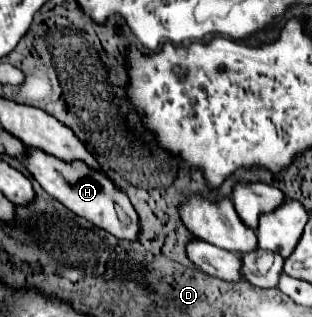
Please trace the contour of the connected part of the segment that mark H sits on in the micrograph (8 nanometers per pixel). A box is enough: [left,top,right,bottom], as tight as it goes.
[23,148,141,242]

